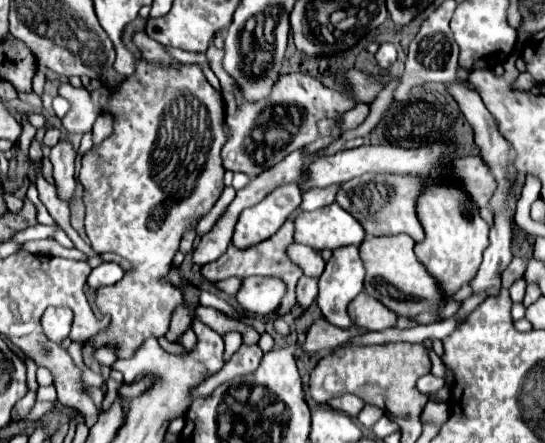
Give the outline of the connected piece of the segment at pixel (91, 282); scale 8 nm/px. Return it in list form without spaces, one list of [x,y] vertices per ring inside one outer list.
[[[102,262],[98,268],[94,268],[88,276],[88,288],[98,290],[100,286],[112,286],[120,282],[124,276],[124,270],[116,262]]]

